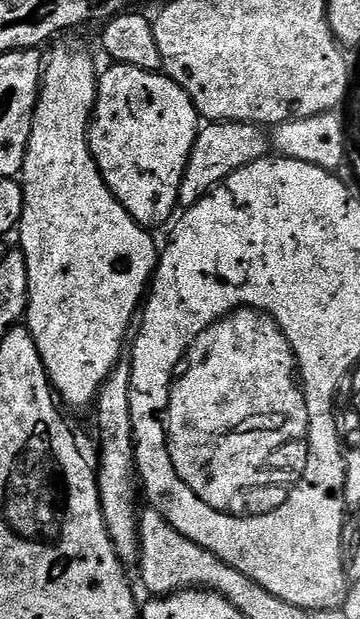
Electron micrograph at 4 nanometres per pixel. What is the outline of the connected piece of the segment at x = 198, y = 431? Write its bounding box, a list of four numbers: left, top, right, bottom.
[165,307,309,517]

